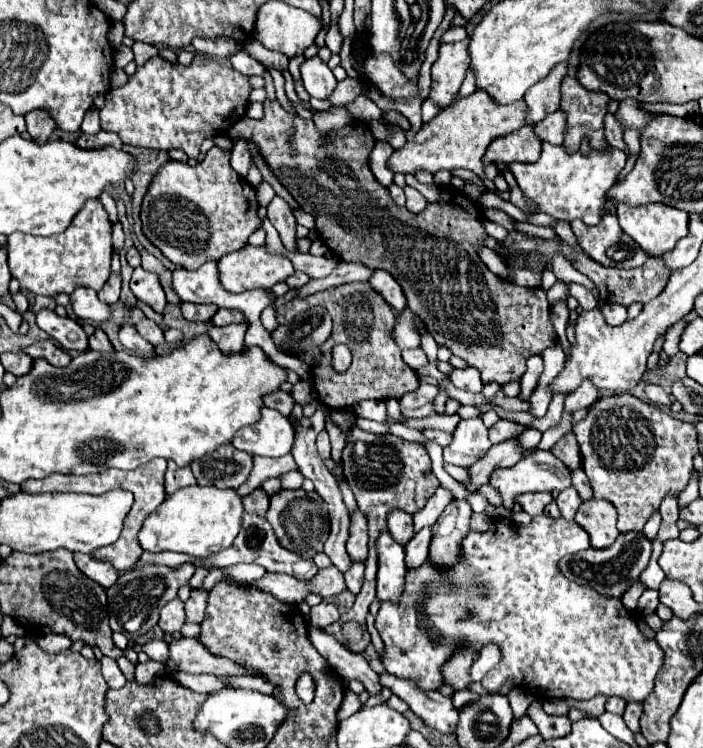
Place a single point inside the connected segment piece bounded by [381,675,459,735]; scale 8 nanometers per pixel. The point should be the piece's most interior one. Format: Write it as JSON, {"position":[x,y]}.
{"position":[437,711]}

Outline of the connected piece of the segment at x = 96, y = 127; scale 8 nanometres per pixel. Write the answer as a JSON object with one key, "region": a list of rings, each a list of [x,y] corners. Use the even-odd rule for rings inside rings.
{"region":[[[92,107],[86,112],[82,124],[80,126],[80,131],[85,134],[95,134],[101,130],[100,127],[100,117],[99,109]]]}

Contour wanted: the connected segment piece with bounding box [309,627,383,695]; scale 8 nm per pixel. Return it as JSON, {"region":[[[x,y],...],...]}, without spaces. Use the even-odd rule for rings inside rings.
{"region":[[[309,627],[309,633],[311,633],[311,643],[315,645],[315,649],[319,649],[319,653],[329,661],[329,665],[333,665],[333,669],[343,679],[361,681],[365,689],[369,691],[369,695],[381,693],[383,685],[379,683],[379,675],[369,667],[363,655],[351,653],[347,647],[343,647],[343,643],[339,643],[333,635],[325,633],[323,629]]]}

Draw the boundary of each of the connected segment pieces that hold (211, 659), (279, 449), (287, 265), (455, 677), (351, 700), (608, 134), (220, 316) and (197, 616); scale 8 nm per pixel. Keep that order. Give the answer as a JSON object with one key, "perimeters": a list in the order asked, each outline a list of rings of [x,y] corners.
{"perimeters":[[[[193,637],[193,639],[173,639],[169,643],[169,661],[175,663],[177,671],[191,673],[191,675],[253,675],[253,671],[243,669],[241,665],[227,661],[225,657],[215,657],[207,653],[207,649]]],[[[263,407],[261,419],[255,425],[239,429],[231,443],[251,455],[283,457],[291,451],[293,441],[295,433],[291,431],[289,419],[269,407]]],[[[247,245],[235,253],[227,253],[219,261],[219,273],[221,273],[221,283],[227,287],[231,293],[241,293],[247,289],[269,289],[277,281],[285,281],[289,275],[295,273],[293,263],[279,253],[269,253],[265,245]]],[[[463,649],[463,651],[455,653],[455,657],[451,657],[451,661],[447,661],[447,665],[443,665],[445,683],[451,683],[455,687],[455,691],[467,689],[469,683],[471,683],[469,669],[471,669],[475,659],[477,659],[477,655],[471,653],[469,649]]],[[[347,693],[345,701],[343,701],[341,709],[339,709],[339,721],[345,719],[345,717],[349,717],[349,715],[353,715],[353,713],[357,713],[359,707],[361,707],[361,705],[359,705],[359,701],[357,701],[357,695],[355,695],[355,693]]],[[[605,117],[605,139],[611,147],[617,147],[617,149],[623,149],[627,153],[627,147],[623,143],[623,127],[617,123],[615,117]]],[[[219,309],[213,319],[209,321],[211,325],[217,325],[217,327],[223,327],[223,325],[231,325],[231,323],[239,323],[239,321],[245,321],[243,315],[239,311],[227,311],[227,309]]],[[[191,591],[191,597],[185,603],[185,613],[187,613],[187,623],[201,623],[205,617],[205,605],[207,605],[207,591]]]]}

